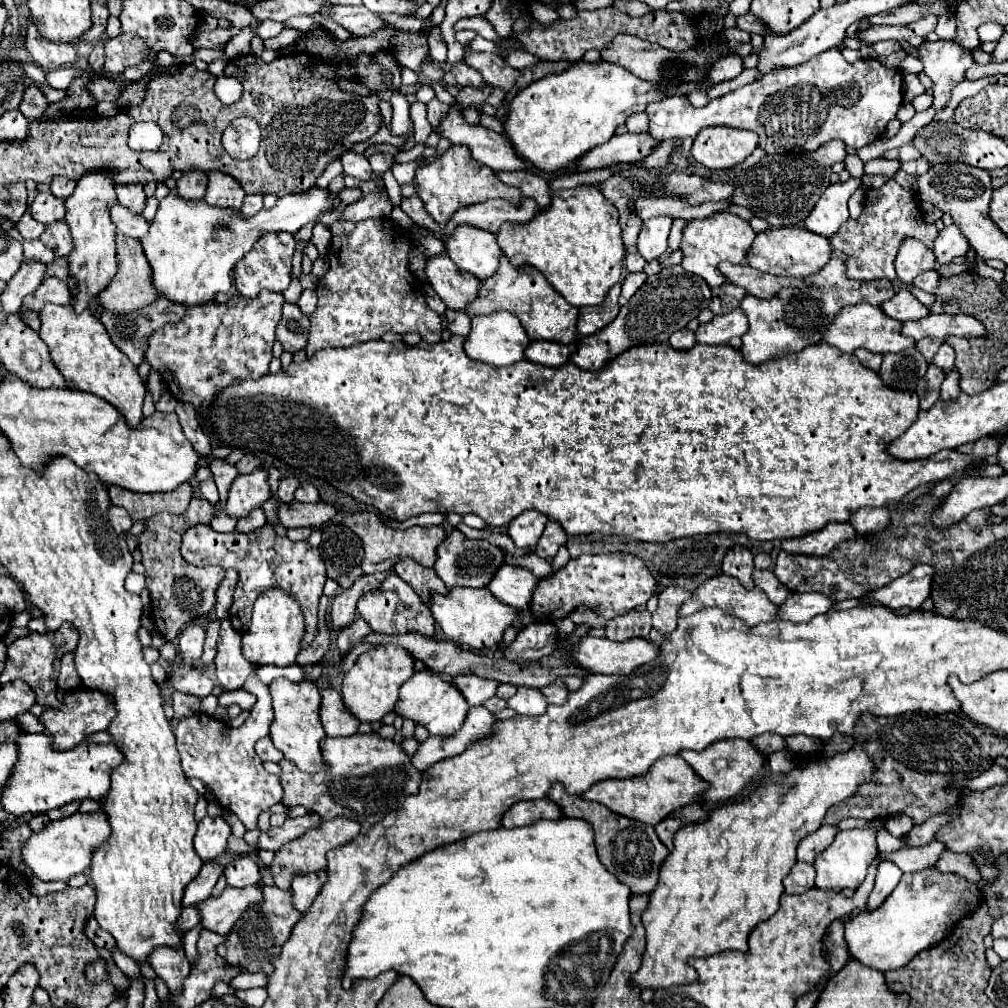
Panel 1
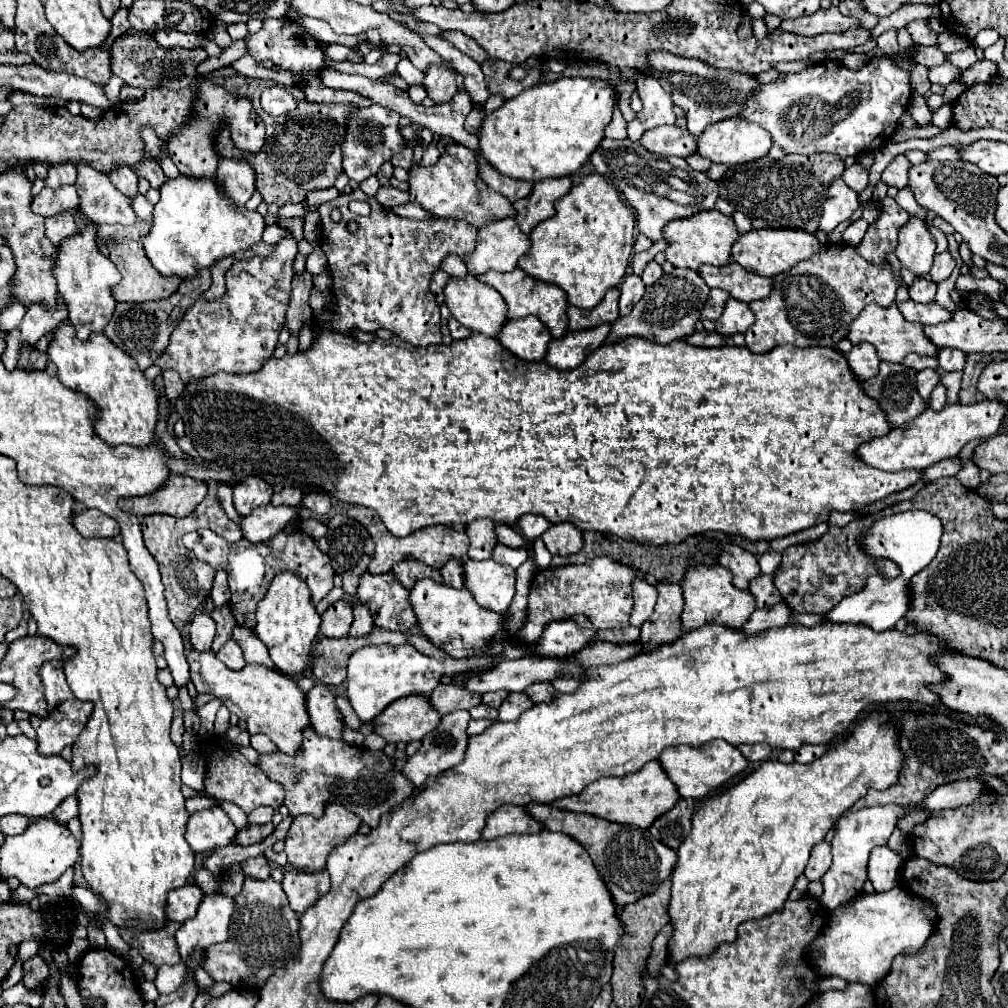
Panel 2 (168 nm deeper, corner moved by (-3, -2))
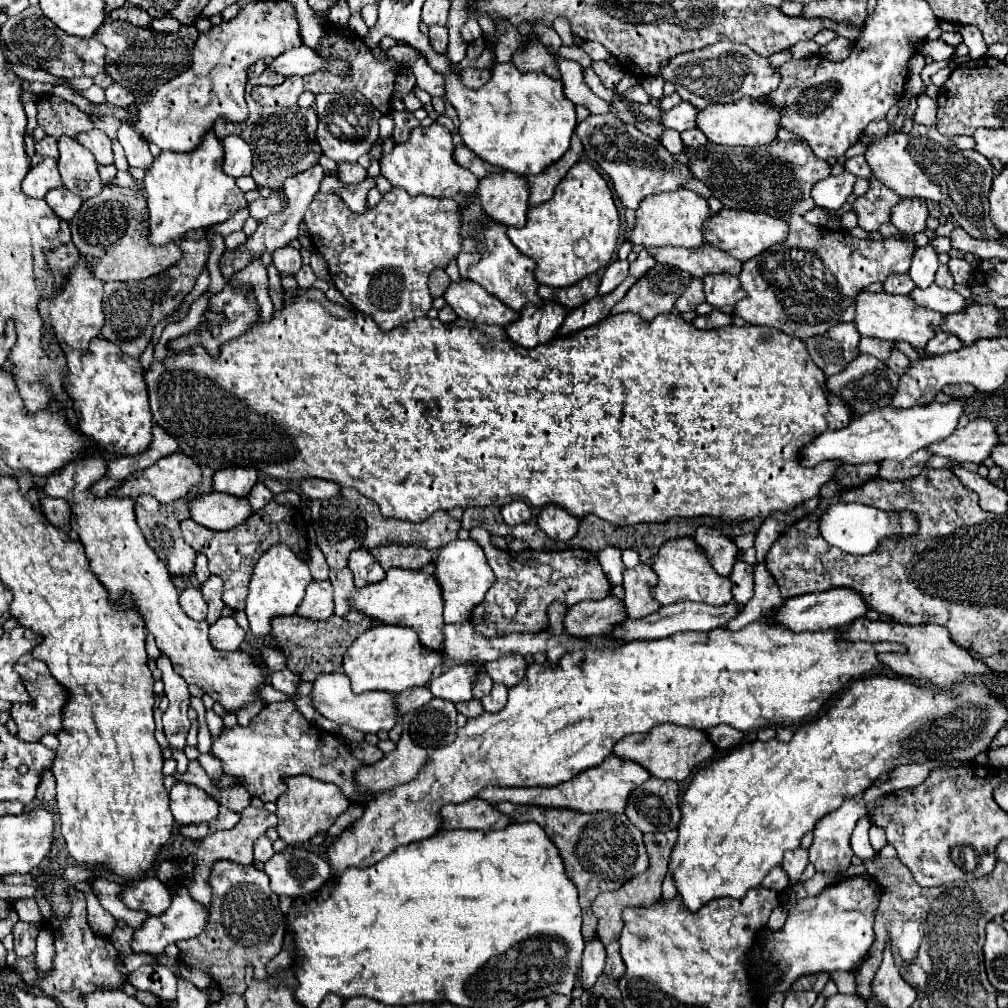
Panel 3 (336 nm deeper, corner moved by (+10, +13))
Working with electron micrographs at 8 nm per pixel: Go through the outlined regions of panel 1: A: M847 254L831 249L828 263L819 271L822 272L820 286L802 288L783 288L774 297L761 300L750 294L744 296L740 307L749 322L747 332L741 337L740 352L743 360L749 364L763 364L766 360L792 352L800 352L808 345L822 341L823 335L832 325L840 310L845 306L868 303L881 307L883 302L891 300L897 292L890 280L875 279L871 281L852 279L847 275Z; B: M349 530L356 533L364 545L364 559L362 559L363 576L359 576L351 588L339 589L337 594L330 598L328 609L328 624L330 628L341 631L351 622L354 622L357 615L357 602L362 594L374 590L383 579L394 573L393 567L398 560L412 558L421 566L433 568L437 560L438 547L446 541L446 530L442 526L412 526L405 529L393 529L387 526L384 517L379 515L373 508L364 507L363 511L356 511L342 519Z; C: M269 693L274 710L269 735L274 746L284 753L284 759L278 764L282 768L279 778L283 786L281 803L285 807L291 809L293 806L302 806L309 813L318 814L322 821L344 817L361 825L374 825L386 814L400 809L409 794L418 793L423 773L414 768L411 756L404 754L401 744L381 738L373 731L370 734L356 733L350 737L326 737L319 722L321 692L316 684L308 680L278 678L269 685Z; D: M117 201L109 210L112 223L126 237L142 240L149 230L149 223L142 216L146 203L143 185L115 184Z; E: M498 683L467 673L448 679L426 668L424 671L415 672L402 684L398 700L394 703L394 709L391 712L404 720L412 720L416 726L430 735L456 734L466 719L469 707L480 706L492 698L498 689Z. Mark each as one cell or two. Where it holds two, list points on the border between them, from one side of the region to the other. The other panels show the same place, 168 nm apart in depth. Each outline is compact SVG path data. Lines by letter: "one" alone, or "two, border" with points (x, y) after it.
A: one
B: two, border (392, 569), (388, 568), (371, 574), (363, 574)
C: two, border (325, 737), (319, 747), (321, 760), (326, 766), (324, 770), (302, 772), (284, 759)
D: two, border (117, 202), (129, 208), (140, 214)
E: two, border (449, 678), (450, 682), (469, 706)

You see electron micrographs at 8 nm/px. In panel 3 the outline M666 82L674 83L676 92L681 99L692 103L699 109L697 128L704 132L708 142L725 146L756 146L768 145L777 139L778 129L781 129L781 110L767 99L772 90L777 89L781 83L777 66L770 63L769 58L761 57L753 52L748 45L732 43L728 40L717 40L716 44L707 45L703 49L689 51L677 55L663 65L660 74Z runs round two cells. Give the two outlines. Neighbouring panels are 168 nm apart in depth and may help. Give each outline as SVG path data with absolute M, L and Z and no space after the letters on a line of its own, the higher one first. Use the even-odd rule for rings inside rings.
M717 40L716 44L707 45L703 49L677 55L663 65L659 75L666 82L674 83L675 93L699 111L710 105L735 103L742 96L753 100L767 98L781 83L777 66L773 66L769 58L761 57L746 44L728 40Z
M742 96L740 100L731 104L710 105L697 116L697 128L704 132L708 142L725 146L756 146L768 145L777 139L778 129L781 129L781 110L767 98L753 98Z

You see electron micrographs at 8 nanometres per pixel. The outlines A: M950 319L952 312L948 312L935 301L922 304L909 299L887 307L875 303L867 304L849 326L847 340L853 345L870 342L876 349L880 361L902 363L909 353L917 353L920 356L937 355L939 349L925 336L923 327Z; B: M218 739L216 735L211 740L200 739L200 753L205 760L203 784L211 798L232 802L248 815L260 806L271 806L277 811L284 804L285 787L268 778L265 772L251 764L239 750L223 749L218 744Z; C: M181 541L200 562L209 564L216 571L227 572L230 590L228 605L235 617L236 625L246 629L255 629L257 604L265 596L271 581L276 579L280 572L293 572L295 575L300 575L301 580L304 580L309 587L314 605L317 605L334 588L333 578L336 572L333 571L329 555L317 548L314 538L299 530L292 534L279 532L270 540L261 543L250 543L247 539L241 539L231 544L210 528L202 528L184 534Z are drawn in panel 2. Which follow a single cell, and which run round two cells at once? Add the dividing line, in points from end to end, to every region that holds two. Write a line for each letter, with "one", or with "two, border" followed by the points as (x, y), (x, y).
A: two, border (896, 304), (898, 311), (907, 320), (923, 325)
B: one
C: one

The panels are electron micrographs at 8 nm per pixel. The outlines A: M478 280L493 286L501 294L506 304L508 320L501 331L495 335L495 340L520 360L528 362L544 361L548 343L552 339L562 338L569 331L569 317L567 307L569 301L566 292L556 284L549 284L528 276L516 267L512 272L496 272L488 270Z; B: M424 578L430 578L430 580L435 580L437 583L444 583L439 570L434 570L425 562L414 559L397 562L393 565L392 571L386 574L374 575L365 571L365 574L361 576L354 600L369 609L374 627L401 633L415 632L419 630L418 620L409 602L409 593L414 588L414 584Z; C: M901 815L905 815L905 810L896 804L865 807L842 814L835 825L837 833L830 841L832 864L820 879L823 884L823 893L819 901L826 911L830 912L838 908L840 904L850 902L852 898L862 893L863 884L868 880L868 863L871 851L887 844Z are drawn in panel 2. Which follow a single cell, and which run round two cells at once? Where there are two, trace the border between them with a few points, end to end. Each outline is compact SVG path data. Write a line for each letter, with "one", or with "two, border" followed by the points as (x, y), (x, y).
A: two, border (508, 319), (532, 314), (544, 324), (552, 338)
B: two, border (393, 571), (393, 575), (409, 591)
C: one

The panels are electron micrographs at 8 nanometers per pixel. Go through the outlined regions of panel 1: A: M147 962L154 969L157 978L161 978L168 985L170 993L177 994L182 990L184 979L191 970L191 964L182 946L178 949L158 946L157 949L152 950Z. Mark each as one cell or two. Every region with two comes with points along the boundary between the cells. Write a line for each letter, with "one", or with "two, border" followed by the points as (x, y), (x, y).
A: one

